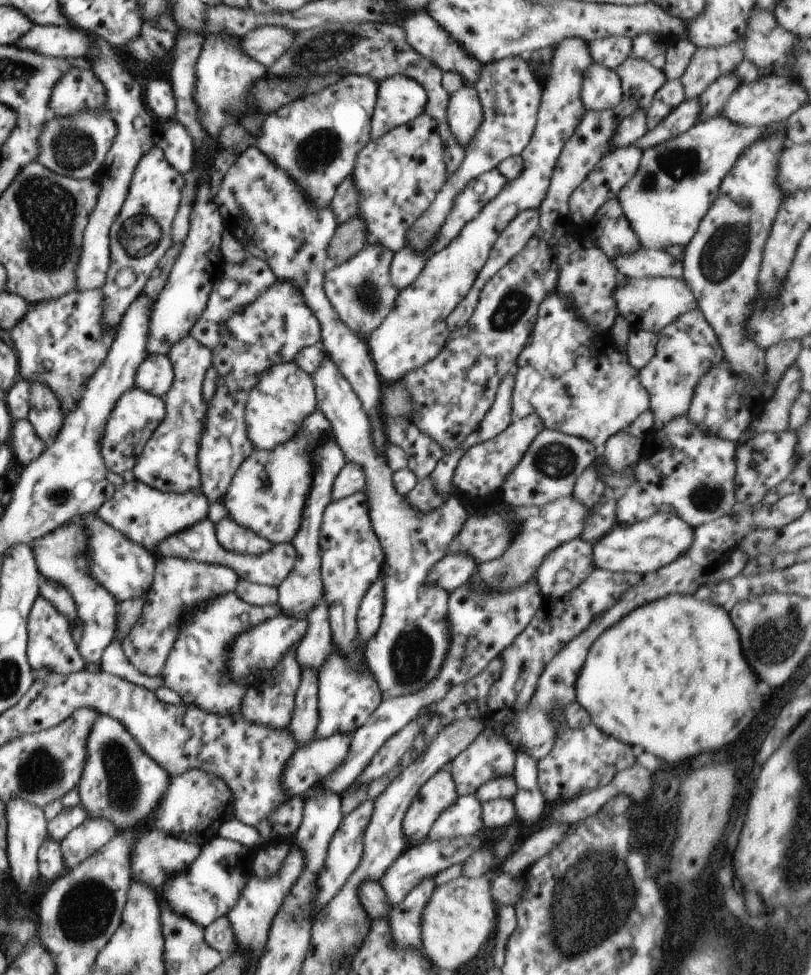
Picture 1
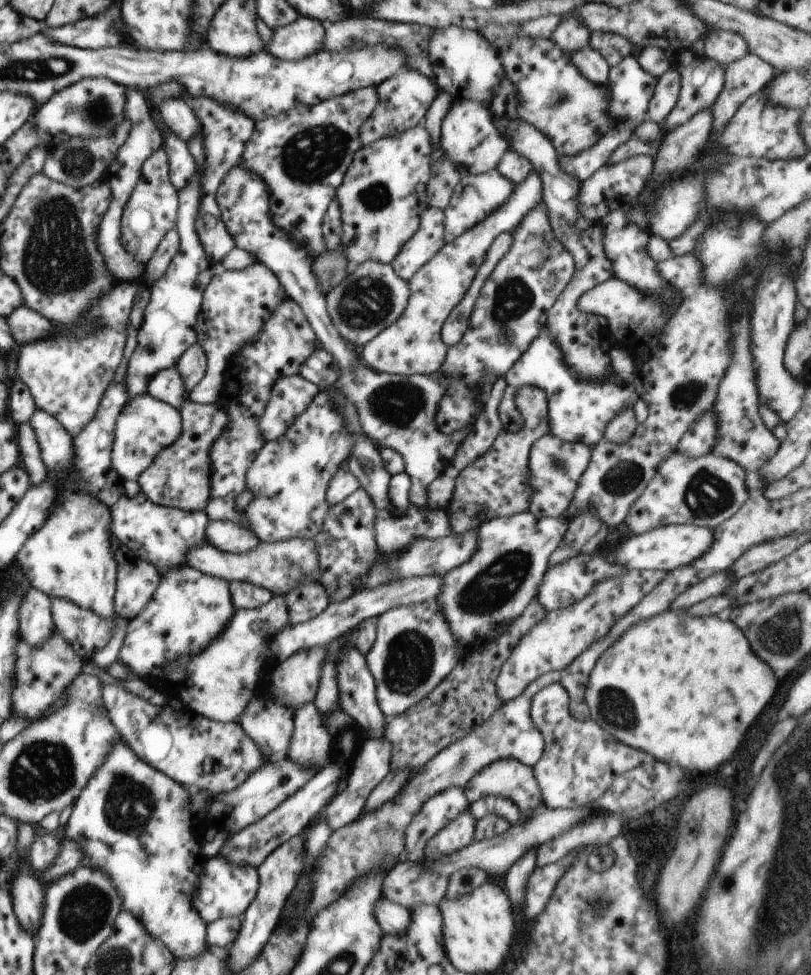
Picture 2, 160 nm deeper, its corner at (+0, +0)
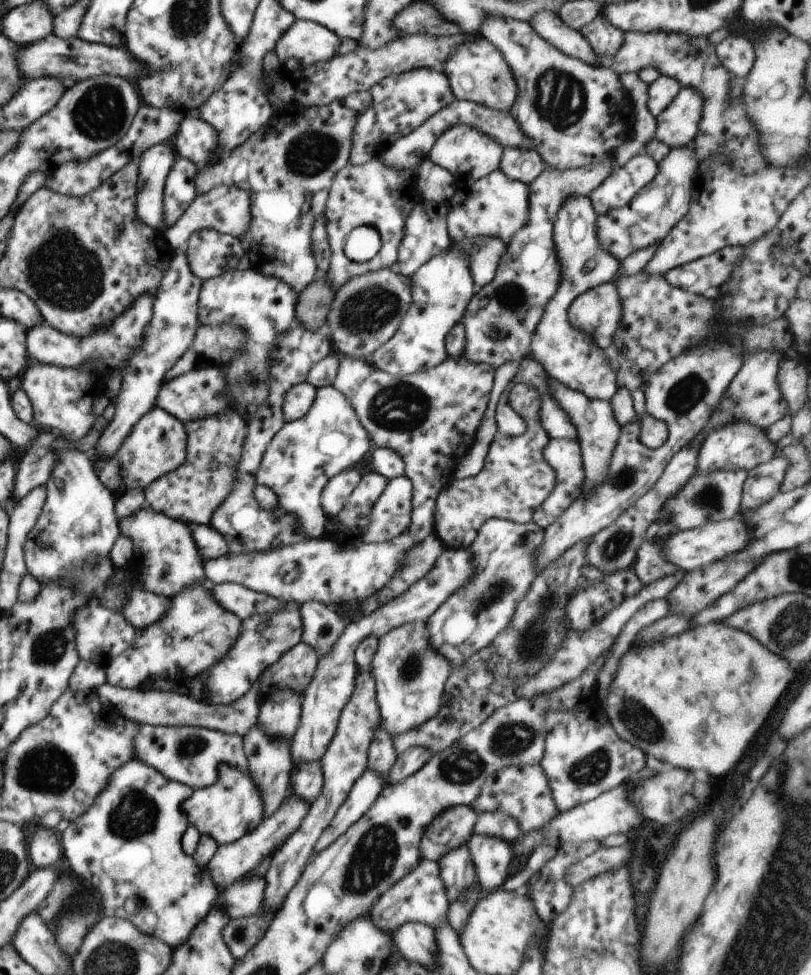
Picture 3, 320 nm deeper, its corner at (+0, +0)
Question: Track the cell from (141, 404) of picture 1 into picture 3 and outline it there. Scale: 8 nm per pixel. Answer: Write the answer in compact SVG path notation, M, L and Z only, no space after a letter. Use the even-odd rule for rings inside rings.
M154 406L134 424L126 440L120 444L114 460L119 464L124 488L134 489L150 485L164 474L177 470L186 460L188 434L184 423L166 410Z

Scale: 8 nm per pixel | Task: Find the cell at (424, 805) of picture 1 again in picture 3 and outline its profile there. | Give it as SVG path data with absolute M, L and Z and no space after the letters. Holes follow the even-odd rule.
M452 806L426 826L420 840L422 859L438 863L446 852L467 844L473 836L476 813L470 806Z

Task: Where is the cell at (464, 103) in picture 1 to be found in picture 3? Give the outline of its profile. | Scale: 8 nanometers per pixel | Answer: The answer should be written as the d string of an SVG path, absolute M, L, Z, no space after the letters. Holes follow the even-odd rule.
M456 124L446 128L438 138L429 153L429 160L437 166L448 170L458 183L474 182L487 176L490 172L499 169L504 147L502 147L492 136L482 130L476 130L474 126Z

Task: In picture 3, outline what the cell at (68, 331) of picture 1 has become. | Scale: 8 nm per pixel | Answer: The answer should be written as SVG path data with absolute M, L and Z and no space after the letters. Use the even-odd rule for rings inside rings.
M88 360L78 368L60 368L54 364L31 361L21 380L22 389L33 407L33 424L37 429L54 430L71 442L84 438L98 418L92 412L94 398L106 396L107 384L95 381L94 372L94 362Z

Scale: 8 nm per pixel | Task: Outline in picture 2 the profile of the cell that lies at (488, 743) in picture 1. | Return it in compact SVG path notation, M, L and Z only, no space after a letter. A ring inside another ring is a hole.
M514 758L494 760L488 767L482 768L480 773L477 773L468 782L463 791L469 803L476 803L484 796L504 796L504 798L510 798L512 802L516 802L520 813L524 812L528 817L532 817L535 813L545 808L533 768L525 766Z

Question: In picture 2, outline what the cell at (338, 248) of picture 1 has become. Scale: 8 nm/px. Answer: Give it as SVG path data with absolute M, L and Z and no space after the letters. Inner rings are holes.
M327 250L314 259L314 273L322 292L330 292L349 274L348 260L340 250Z

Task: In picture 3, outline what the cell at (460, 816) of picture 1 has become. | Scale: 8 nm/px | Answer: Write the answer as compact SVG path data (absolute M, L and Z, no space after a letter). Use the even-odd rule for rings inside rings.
M462 844L438 860L440 877L446 886L446 897L449 903L454 903L456 898L468 894L476 884L476 874L468 844Z

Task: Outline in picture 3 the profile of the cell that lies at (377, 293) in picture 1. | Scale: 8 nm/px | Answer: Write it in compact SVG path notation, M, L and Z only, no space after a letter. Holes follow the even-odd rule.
M395 267L384 268L378 272L368 272L342 284L335 292L328 316L326 333L335 352L341 357L362 359L371 362L372 354L394 334L410 309L411 278L396 272Z

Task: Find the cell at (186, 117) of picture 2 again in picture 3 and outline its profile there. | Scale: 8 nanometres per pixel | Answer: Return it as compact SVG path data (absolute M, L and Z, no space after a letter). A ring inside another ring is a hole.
M185 114L178 126L174 144L178 156L194 162L200 168L206 165L218 146L218 134L204 120Z

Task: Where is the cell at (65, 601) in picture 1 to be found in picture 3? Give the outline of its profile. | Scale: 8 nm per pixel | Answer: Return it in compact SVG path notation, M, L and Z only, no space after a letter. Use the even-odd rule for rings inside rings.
M91 601L84 608L78 608L72 616L72 628L74 628L74 638L77 646L77 652L81 660L88 660L107 669L110 662L130 648L134 644L136 628L124 618L118 610L104 608L97 601Z

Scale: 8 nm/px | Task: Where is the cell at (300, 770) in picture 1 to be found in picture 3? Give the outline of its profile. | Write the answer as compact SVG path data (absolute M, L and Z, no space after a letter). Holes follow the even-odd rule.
M230 766L220 767L220 778L216 784L204 789L194 789L192 796L184 803L186 816L192 826L200 834L212 836L218 846L236 842L244 834L254 831L263 820L262 794L258 792L258 784L249 773L232 770Z

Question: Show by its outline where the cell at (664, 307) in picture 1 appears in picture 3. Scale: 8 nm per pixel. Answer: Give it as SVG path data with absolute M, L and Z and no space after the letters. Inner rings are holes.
M608 281L580 294L568 310L570 324L594 338L594 344L610 348L622 322L622 300L614 282Z

